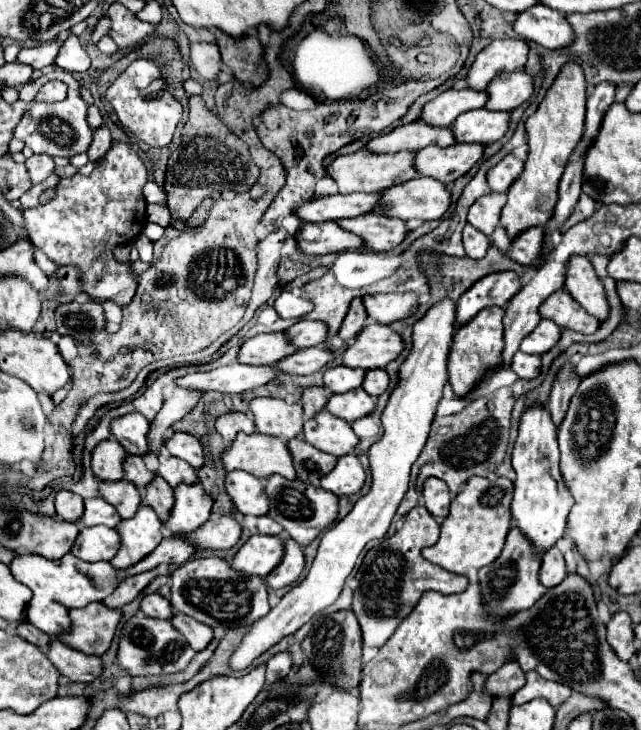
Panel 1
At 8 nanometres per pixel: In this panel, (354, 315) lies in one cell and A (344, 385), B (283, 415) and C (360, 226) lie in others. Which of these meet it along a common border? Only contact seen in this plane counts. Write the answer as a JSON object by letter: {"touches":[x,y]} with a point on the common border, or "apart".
{"A":"apart","B":"apart","C":"apart"}

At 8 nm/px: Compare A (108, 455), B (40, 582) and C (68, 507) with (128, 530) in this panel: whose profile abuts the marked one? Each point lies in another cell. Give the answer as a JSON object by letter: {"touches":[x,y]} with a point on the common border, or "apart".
{"A":"apart","B":{"touches":[115,567]},"C":"apart"}

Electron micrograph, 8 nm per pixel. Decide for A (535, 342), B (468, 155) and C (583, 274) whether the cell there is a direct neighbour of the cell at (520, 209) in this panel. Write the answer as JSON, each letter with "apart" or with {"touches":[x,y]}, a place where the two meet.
{"A":"apart","B":"apart","C":"apart"}

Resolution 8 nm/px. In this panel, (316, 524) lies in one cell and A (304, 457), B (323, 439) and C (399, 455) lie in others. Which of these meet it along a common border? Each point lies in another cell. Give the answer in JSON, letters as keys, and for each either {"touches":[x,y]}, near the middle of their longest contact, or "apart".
{"A":{"touches":[307,483]},"B":"apart","C":{"touches":[329,526]}}

